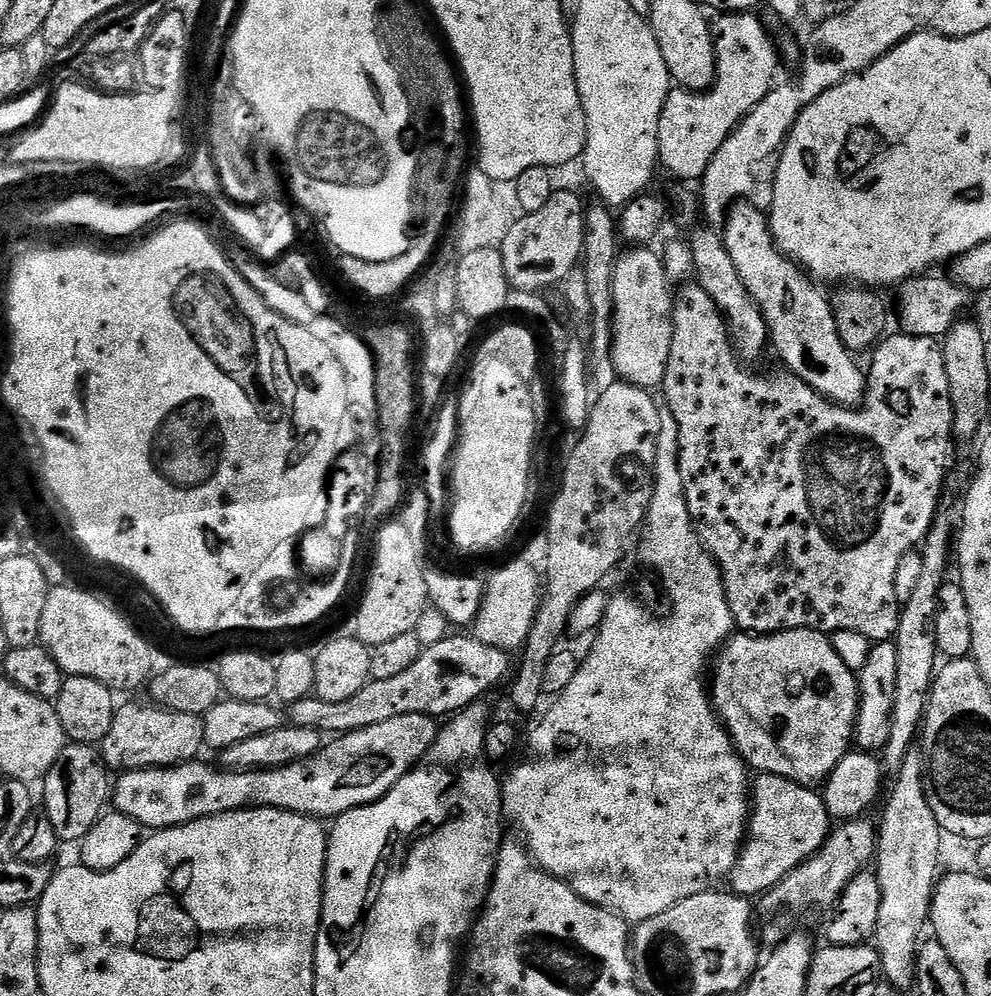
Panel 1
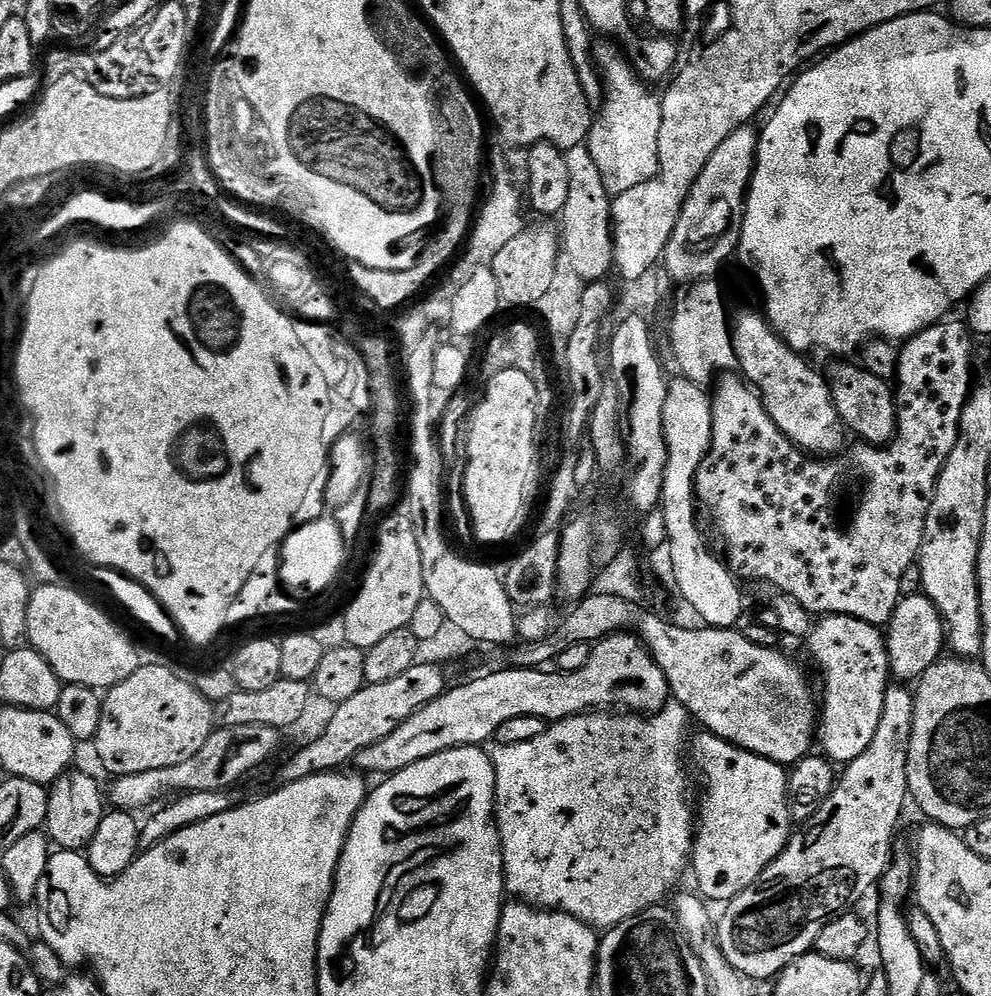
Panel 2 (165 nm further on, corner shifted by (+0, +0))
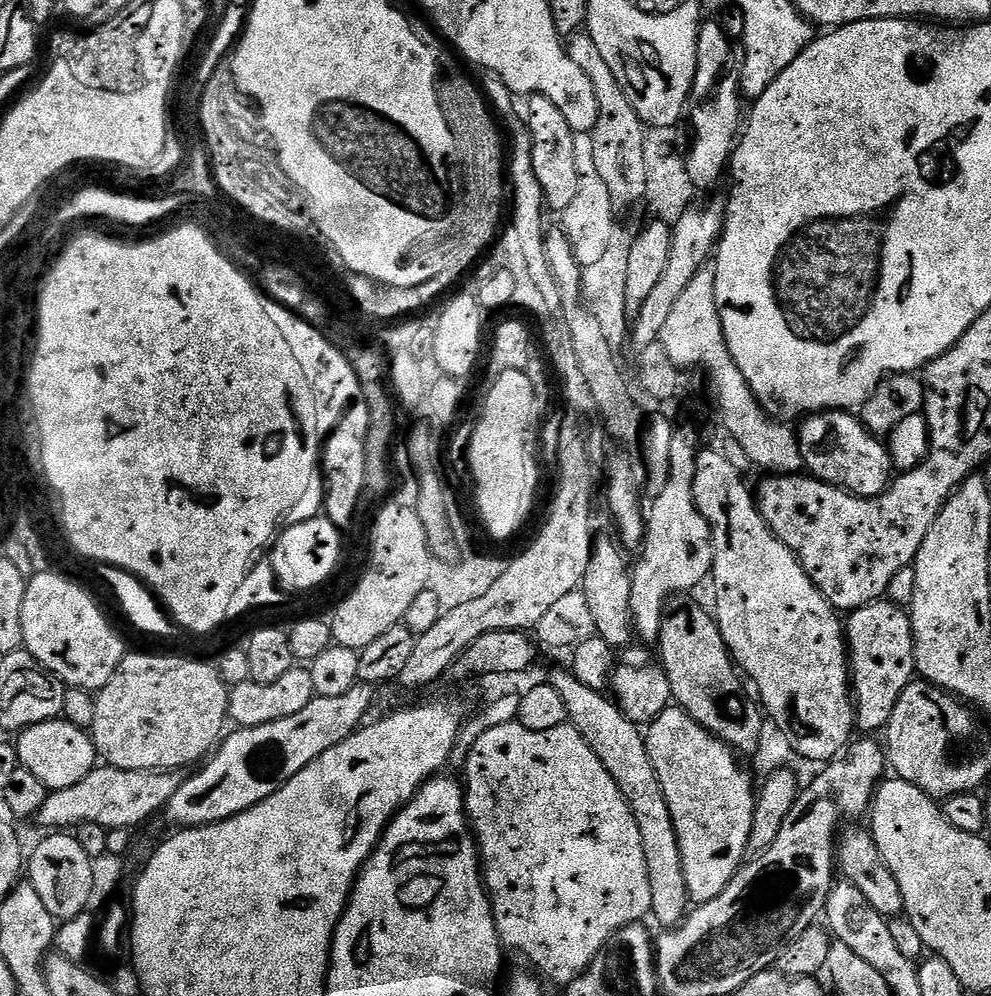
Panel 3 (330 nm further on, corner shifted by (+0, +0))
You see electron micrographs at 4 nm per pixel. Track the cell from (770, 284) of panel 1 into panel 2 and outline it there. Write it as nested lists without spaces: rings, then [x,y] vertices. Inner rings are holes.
[[[836,362],[832,373],[827,373],[828,389],[832,392],[832,401],[840,417],[844,419],[844,427],[849,433],[856,435],[857,441],[887,446],[896,439],[896,398],[889,381],[882,380],[865,372],[863,367],[855,363]]]

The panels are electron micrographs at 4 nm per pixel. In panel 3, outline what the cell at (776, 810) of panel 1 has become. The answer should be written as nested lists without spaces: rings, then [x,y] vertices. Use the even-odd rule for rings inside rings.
[[[669,706],[665,712],[658,714],[658,718],[647,725],[644,741],[650,762],[654,762],[658,782],[662,782],[666,806],[670,806],[670,814],[674,818],[689,897],[697,905],[705,904],[726,890],[728,883],[745,863],[756,817],[757,785],[752,785],[752,776],[739,764],[737,753],[679,706]]]

